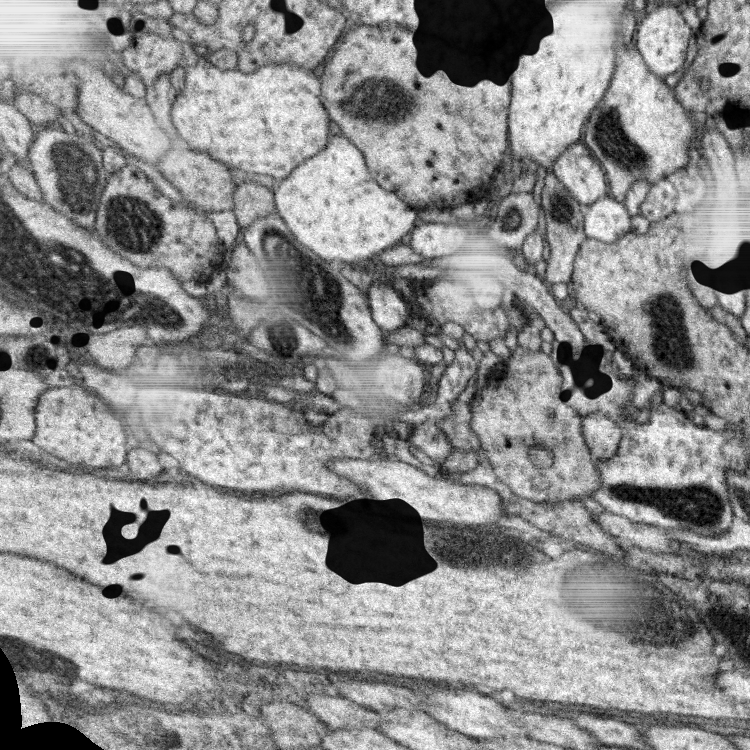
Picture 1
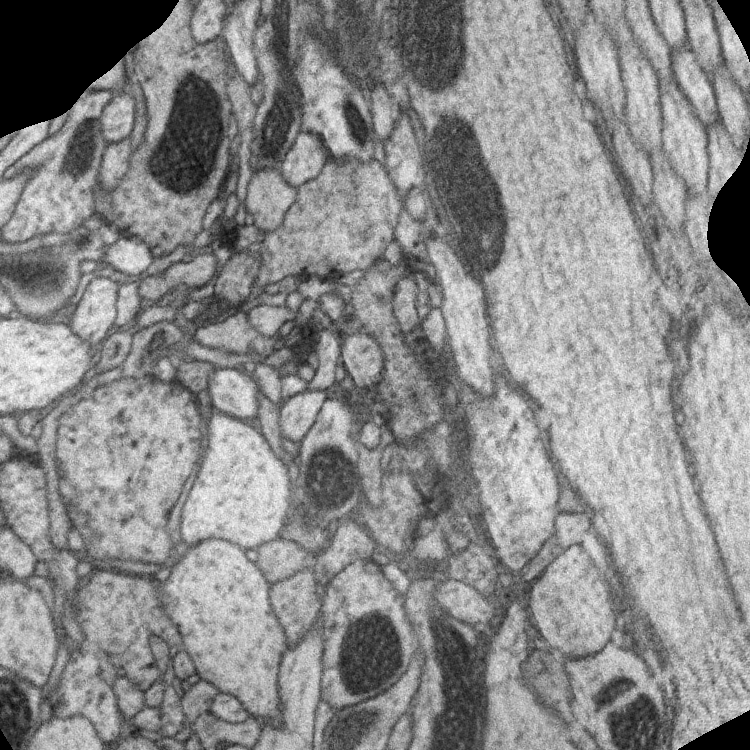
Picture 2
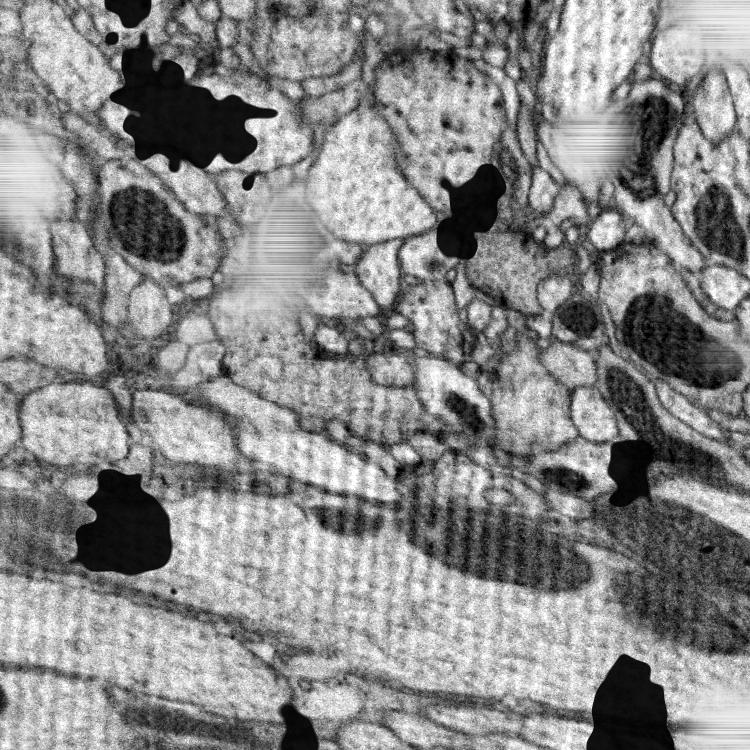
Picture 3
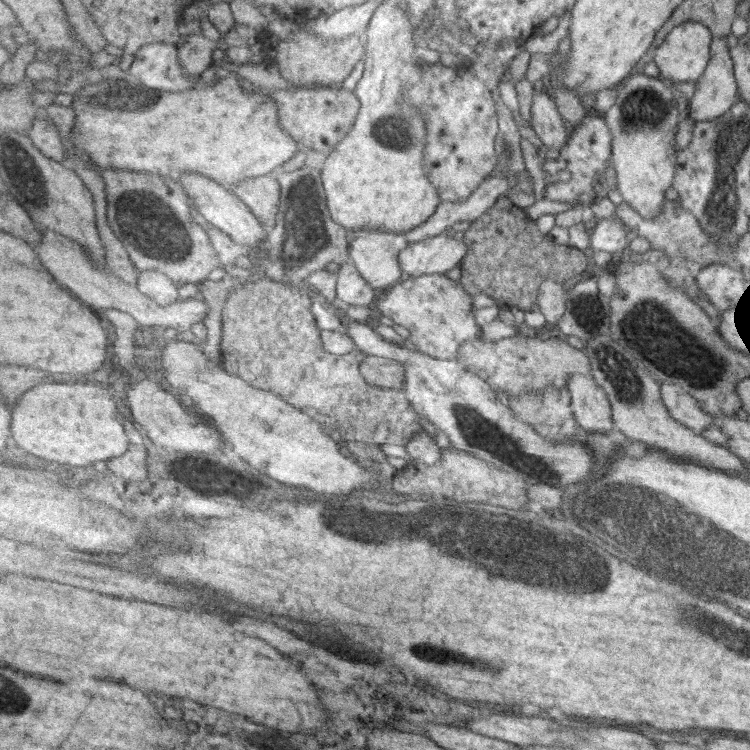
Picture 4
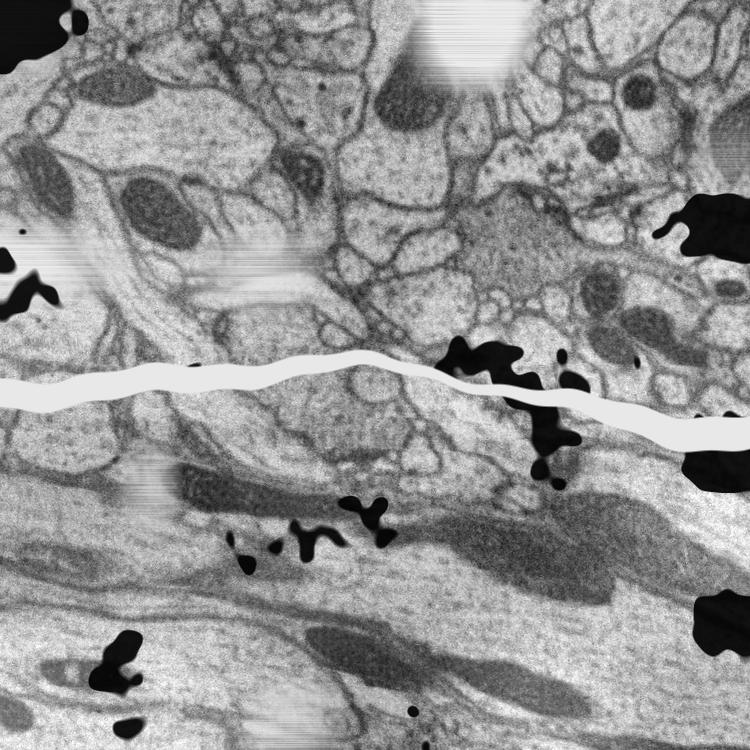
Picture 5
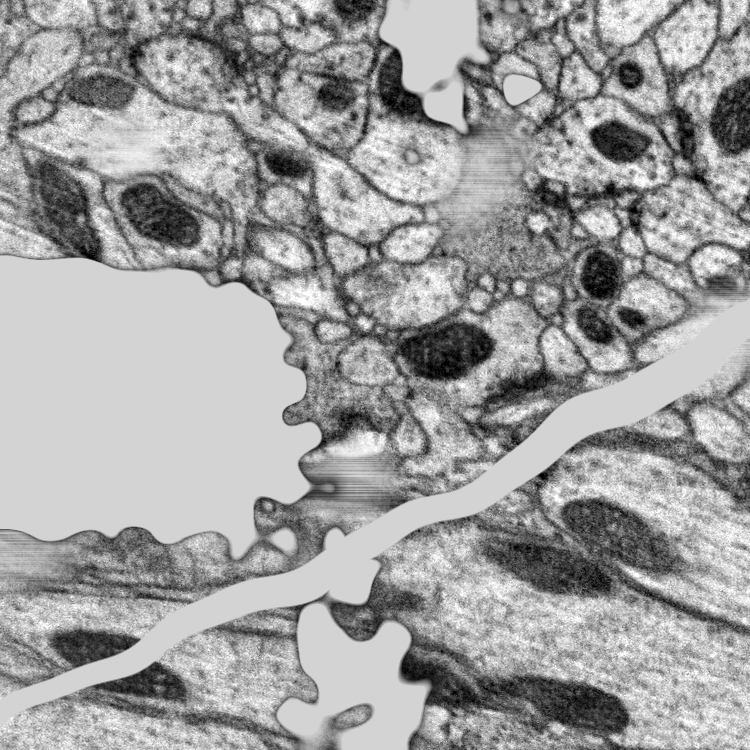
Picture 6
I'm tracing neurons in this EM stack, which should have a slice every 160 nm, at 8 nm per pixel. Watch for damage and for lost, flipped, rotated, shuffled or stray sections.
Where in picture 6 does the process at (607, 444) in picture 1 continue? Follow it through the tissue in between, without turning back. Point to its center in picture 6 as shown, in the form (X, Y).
(565, 362)

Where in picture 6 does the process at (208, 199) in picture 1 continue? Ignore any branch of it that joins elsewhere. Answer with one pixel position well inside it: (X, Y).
(285, 205)

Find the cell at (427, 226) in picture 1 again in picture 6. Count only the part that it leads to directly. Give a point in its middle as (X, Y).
(413, 244)

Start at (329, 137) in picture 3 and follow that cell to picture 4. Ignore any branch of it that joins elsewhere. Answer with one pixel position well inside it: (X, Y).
(377, 180)

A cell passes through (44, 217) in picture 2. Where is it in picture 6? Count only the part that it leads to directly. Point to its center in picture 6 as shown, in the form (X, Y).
(731, 109)

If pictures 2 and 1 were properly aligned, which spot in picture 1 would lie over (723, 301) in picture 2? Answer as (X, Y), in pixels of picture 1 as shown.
(258, 711)

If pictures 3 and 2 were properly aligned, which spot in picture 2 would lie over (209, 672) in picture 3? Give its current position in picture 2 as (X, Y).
(715, 363)

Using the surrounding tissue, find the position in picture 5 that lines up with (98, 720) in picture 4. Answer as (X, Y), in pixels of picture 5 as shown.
(97, 739)

